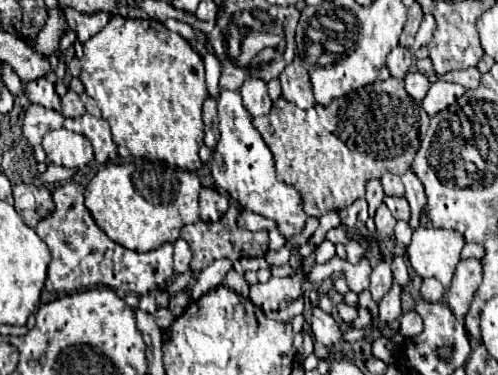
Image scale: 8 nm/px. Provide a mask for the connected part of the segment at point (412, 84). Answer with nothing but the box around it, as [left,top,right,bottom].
[404,71,430,101]

